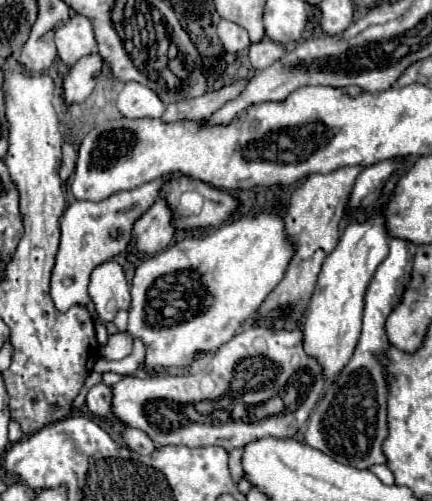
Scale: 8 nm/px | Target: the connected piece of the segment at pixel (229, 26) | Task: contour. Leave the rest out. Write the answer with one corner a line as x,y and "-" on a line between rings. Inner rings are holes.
221,19
219,27
217,27
217,33
219,33
219,39
221,43
225,45
227,51
231,53
237,53
237,51
245,51
251,41
249,41
249,35
245,33
245,29
241,29
237,23
233,21
227,21
227,19

